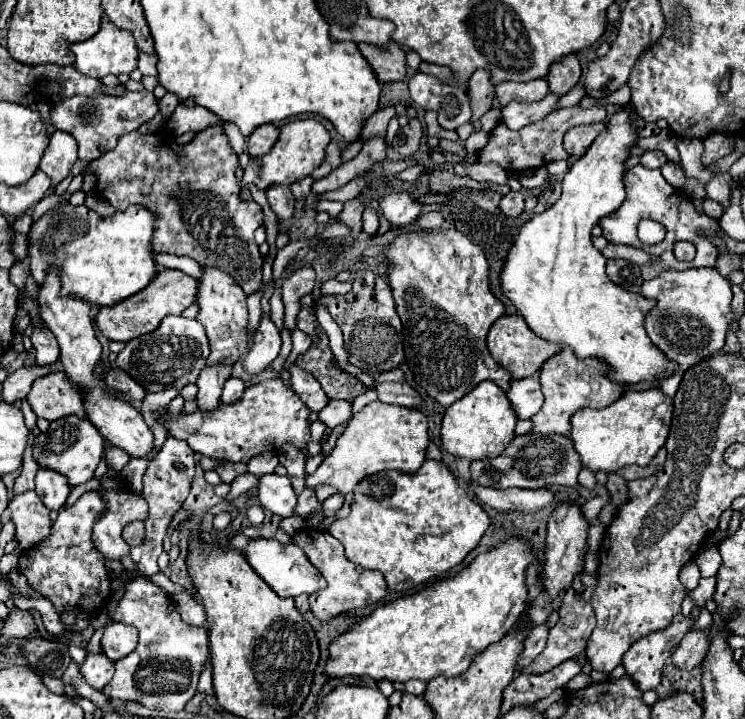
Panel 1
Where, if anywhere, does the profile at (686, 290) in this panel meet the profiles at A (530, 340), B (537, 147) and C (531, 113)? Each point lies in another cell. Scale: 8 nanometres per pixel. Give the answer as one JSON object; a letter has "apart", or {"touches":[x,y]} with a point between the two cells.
{"A":"apart","B":"apart","C":"apart"}

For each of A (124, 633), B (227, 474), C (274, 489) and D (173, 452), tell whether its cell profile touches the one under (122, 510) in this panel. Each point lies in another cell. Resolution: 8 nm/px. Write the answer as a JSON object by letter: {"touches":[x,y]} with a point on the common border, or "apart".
{"A":"apart","B":"apart","C":"apart","D":{"touches":[147,506]}}

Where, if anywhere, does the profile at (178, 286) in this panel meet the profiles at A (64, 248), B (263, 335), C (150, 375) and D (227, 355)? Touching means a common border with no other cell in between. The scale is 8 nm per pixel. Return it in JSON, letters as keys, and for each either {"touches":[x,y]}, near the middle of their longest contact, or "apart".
{"A":{"touches":[131,294]},"B":"apart","C":{"touches":[154,329]},"D":{"touches":[198,291]}}

